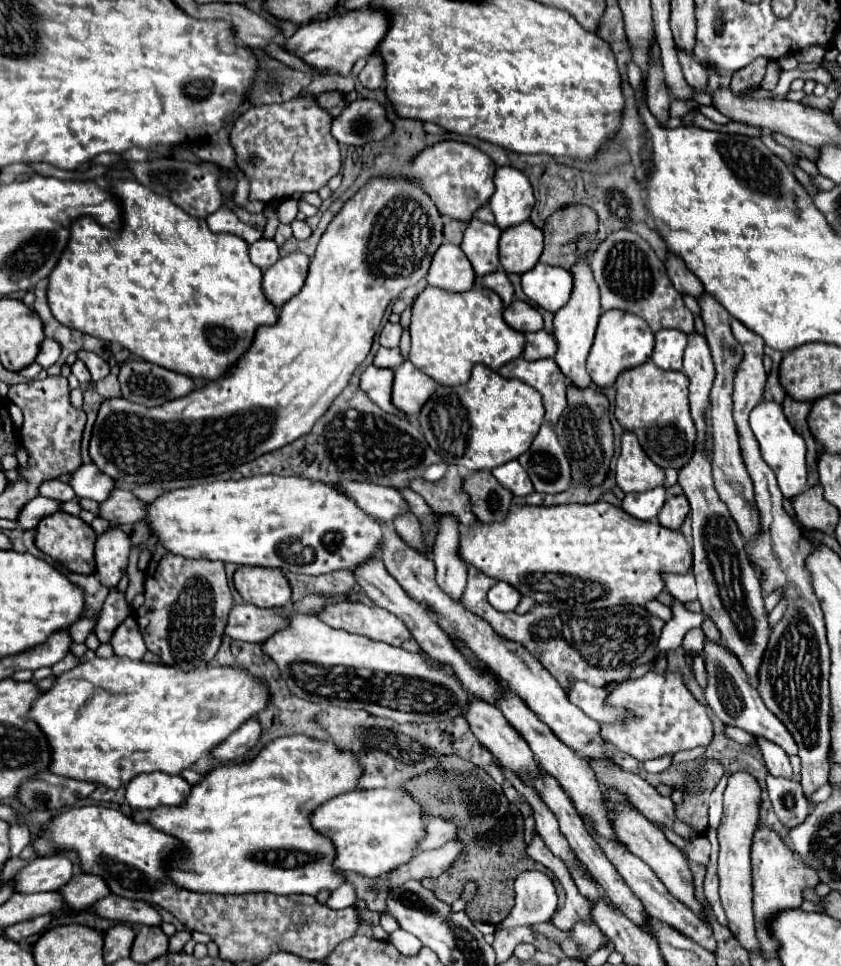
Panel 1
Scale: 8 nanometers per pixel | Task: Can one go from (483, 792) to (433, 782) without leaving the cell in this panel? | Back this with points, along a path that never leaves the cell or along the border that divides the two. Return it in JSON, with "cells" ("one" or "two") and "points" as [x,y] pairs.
{"cells":"one","points":[[474,798]]}

